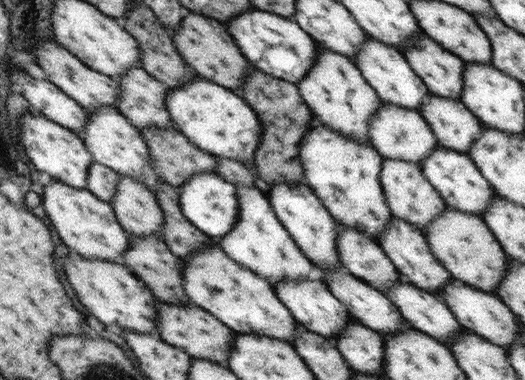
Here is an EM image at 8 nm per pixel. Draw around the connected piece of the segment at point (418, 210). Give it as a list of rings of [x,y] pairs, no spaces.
[[[384,158],[380,182],[392,216],[410,222],[421,231],[425,231],[425,227],[446,207],[443,198],[425,179],[417,163]]]

